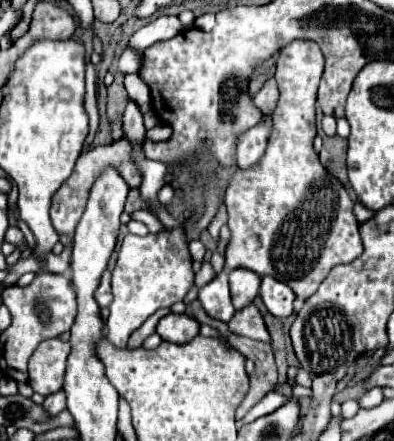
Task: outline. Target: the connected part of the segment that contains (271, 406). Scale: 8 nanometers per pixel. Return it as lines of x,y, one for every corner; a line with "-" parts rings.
277,391
267,393
267,395
265,395
265,397
263,397
241,421
239,421
239,425
251,423
251,421
255,421
255,419
259,419
259,417
263,417
263,415
269,415
269,413
277,411
277,407
281,407
285,401
287,401
287,397
281,395
281,393
277,393

